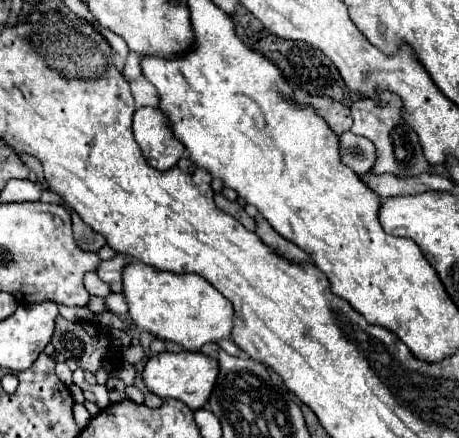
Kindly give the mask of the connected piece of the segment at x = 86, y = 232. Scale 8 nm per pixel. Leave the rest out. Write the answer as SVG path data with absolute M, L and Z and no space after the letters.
M69 210L71 218L73 218L73 234L75 234L75 242L81 250L85 252L97 252L101 246L105 246L105 238L101 234L97 234L95 230L91 230L81 216L75 210Z

